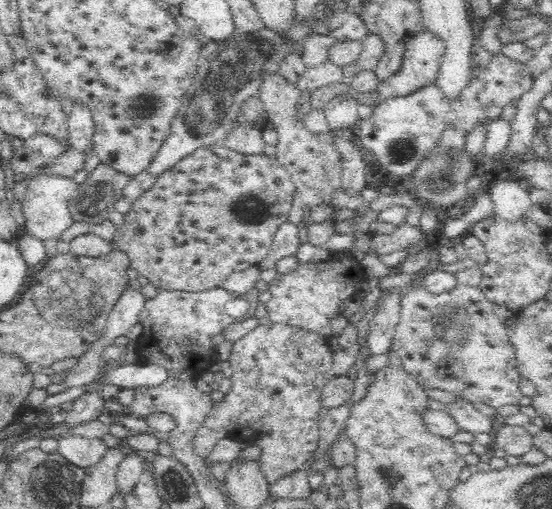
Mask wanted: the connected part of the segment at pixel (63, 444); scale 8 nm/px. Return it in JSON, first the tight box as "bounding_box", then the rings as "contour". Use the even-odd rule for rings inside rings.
{"bounding_box":[57,433,110,467],"contour":[[[71,433],[68,436],[57,439],[57,451],[72,461],[72,464],[81,467],[91,467],[108,452],[110,445],[104,437],[89,437],[80,433]]]}

